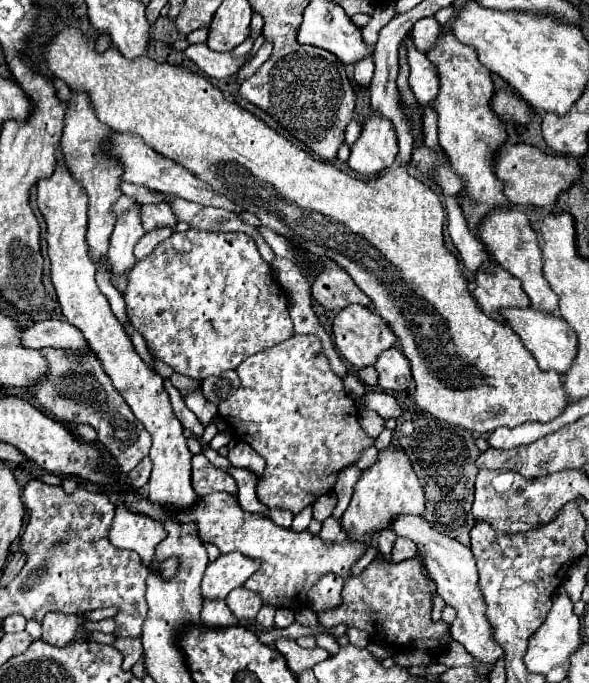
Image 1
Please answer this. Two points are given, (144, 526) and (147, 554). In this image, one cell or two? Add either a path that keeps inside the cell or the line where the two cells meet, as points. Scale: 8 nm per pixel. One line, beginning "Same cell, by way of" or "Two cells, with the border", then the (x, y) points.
Same cell, by way of (150, 540)

